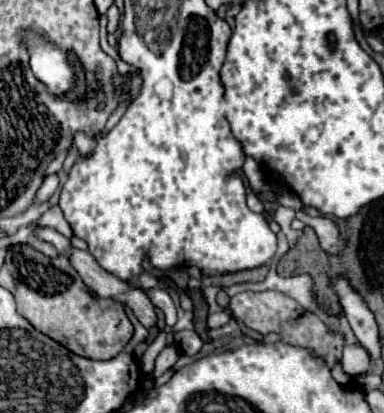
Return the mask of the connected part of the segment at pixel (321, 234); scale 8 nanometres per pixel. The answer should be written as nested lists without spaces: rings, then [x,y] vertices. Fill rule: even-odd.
[[[297,211],[297,219],[315,229],[315,233],[319,237],[319,243],[327,253],[337,253],[337,251],[343,249],[341,237],[339,237],[339,229],[337,229],[337,225],[333,221],[323,219],[323,217],[309,217],[303,211]]]

